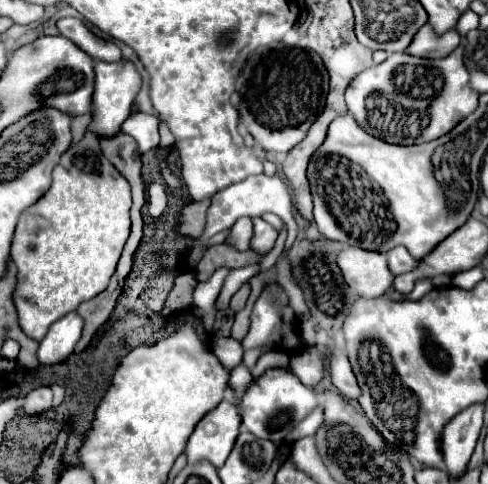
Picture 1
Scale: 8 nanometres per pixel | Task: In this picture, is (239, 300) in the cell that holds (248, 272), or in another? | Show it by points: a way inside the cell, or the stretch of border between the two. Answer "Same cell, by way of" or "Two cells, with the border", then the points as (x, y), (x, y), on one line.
Two cells, with the border (230, 308), (230, 301), (232, 301), (232, 297), (243, 286), (249, 285)

